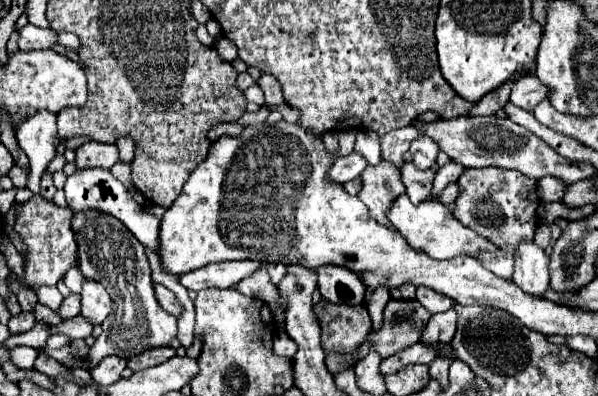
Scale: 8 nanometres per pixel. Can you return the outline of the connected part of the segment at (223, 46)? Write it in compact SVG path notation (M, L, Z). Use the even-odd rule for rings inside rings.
M221 37L217 43L215 43L215 49L217 49L217 53L219 53L219 57L223 57L225 61L233 61L233 59L237 59L237 47L235 47L235 43L233 41L229 41L227 37Z

